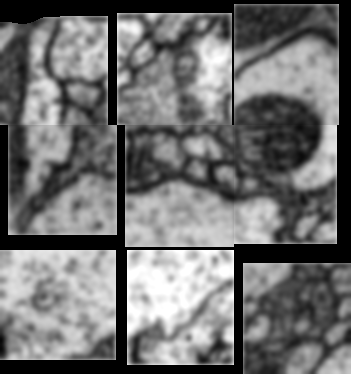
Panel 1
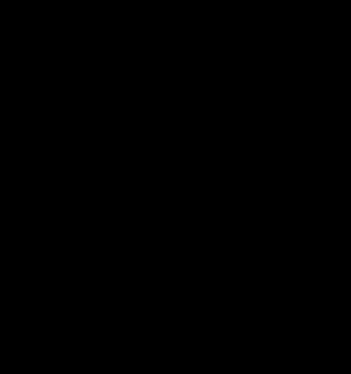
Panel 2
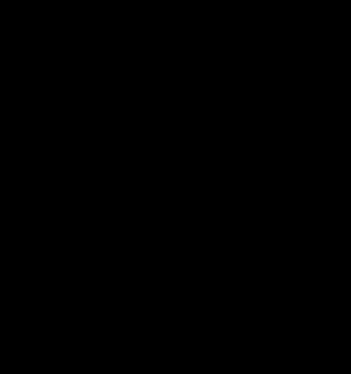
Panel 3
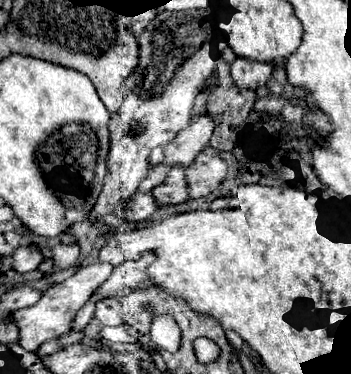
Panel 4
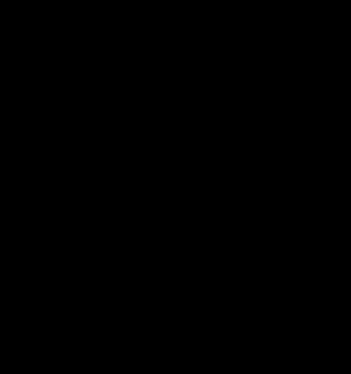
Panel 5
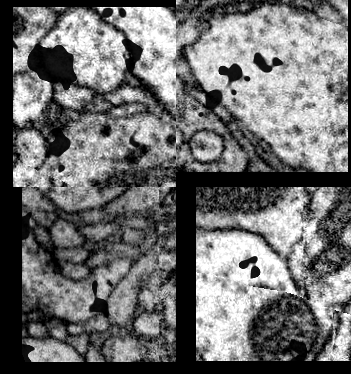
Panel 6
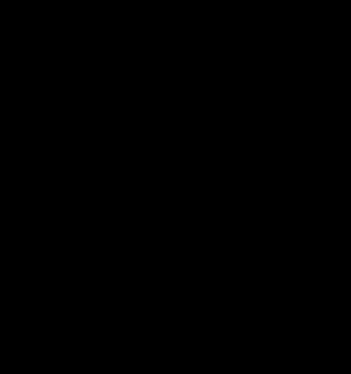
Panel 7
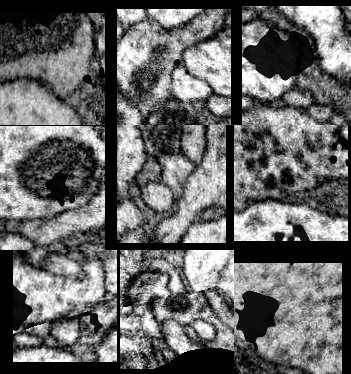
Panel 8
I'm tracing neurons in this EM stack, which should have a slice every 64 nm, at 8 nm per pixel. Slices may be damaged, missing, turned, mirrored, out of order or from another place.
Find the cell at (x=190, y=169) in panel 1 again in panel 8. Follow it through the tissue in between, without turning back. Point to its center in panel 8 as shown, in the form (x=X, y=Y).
(x=177, y=169)

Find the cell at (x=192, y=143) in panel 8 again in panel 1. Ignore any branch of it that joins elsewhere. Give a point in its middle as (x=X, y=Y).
(x=169, y=154)

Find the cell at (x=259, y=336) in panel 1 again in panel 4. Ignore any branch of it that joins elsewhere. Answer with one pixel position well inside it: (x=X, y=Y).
(x=109, y=309)

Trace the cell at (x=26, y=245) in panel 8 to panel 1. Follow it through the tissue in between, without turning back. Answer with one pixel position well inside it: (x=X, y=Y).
(x=329, y=231)

